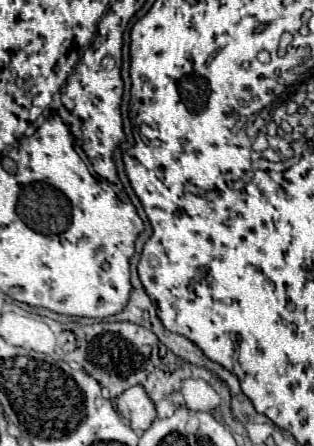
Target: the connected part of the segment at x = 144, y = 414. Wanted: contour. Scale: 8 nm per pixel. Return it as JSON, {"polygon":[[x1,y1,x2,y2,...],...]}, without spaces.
{"polygon":[[130,386,118,396,118,412,134,430,148,430,148,426,156,420,154,402,148,398,142,386]]}

